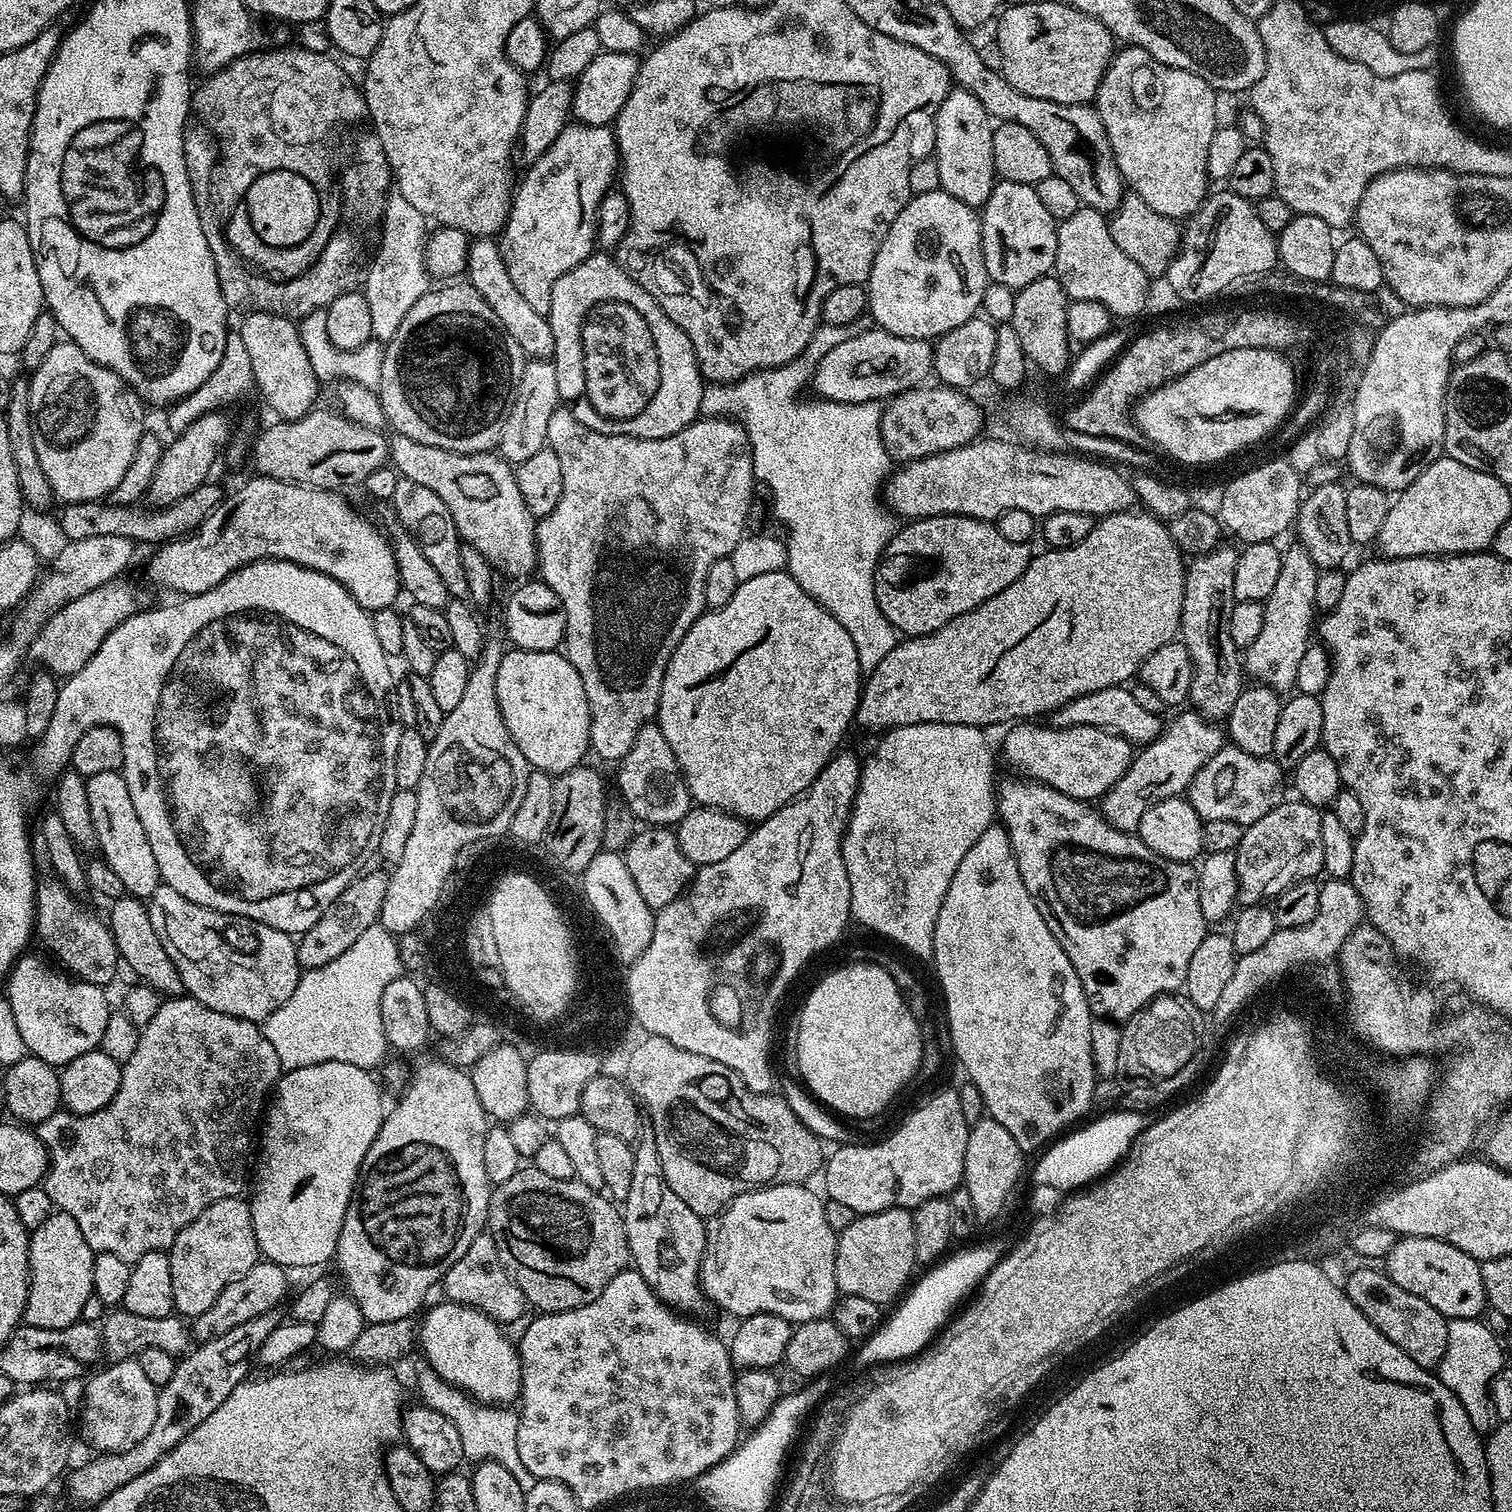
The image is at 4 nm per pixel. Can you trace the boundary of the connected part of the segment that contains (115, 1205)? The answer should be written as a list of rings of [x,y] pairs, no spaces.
[[[187,994],[165,999],[150,1022],[140,1028],[138,1047],[122,1064],[118,1094],[114,1094],[114,1098],[106,1107],[89,1116],[75,1116],[72,1112],[61,1110],[46,1118],[46,1122],[35,1125],[36,1137],[43,1142],[48,1151],[48,1173],[44,1175],[42,1186],[46,1194],[50,1194],[53,1205],[59,1211],[70,1214],[74,1222],[78,1222],[78,1230],[82,1230],[82,1238],[86,1238],[93,1253],[115,1254],[117,1258],[122,1258],[122,1262],[131,1266],[138,1262],[138,1258],[142,1258],[142,1254],[163,1252],[171,1248],[174,1238],[178,1238],[182,1229],[190,1226],[190,1222],[194,1222],[194,1218],[198,1218],[198,1214],[202,1214],[206,1206],[231,1196],[240,1196],[243,1188],[245,1191],[250,1180],[250,1157],[254,1152],[258,1121],[281,1075],[278,1054],[274,1054],[274,1046],[266,1042],[266,1034],[259,1023],[234,1018],[218,1010],[210,1010],[210,1006],[202,1006],[202,1002]]]

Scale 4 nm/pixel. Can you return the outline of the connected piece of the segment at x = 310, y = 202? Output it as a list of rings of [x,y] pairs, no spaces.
[[[274,170],[262,174],[250,186],[246,207],[253,230],[270,248],[289,248],[300,244],[310,234],[310,230],[314,230],[319,214],[319,200],[314,186],[290,170]]]

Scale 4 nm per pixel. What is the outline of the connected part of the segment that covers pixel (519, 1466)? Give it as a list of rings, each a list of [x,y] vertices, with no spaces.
[[[423,1356],[416,1357],[411,1359],[413,1360],[412,1376],[420,1396],[419,1401],[432,1410],[445,1414],[446,1418],[457,1427],[458,1434],[461,1435],[465,1459],[474,1460],[473,1462],[496,1462],[504,1466],[508,1472],[512,1473],[520,1489],[525,1493],[528,1492],[534,1486],[536,1479],[526,1470],[522,1458],[519,1457],[518,1414],[506,1406],[485,1405],[475,1401],[468,1393],[446,1382]]]

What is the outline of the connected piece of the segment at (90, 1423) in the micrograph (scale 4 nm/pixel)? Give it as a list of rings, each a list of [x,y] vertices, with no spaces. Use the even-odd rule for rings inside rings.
[[[119,1360],[109,1363],[108,1368],[99,1369],[84,1388],[82,1412],[80,1414],[80,1430],[85,1442],[93,1451],[103,1454],[106,1452],[124,1452],[130,1446],[136,1445],[150,1432],[157,1414],[157,1394],[150,1378],[143,1373],[142,1366],[136,1360]]]

